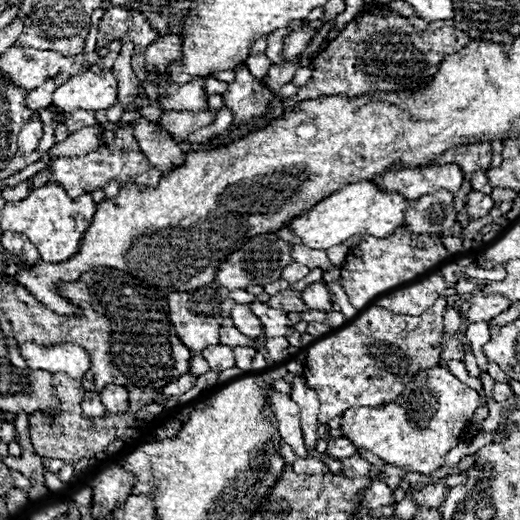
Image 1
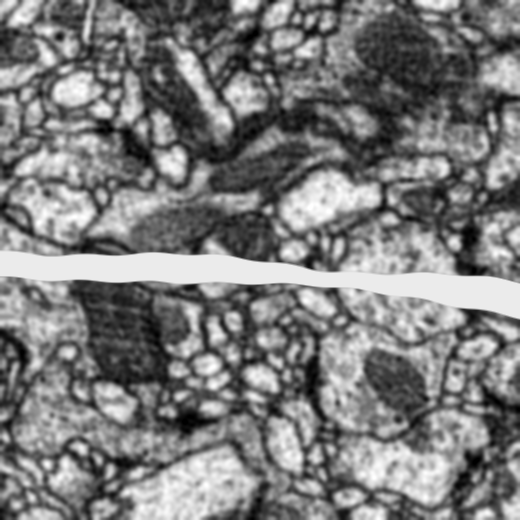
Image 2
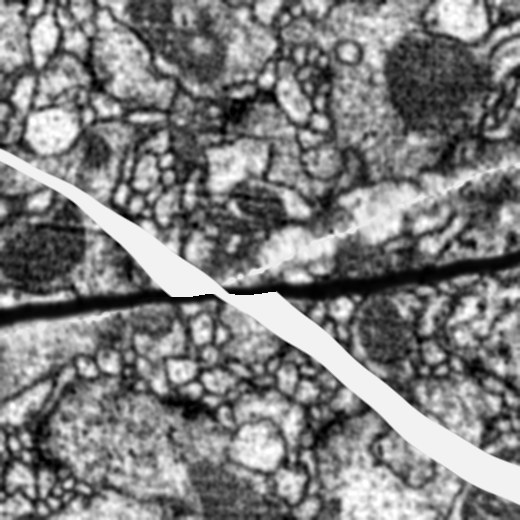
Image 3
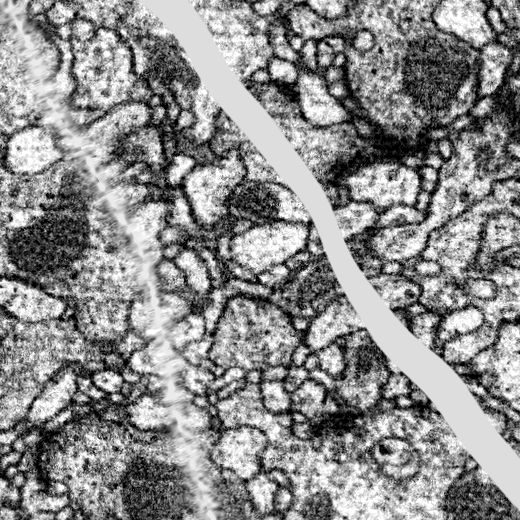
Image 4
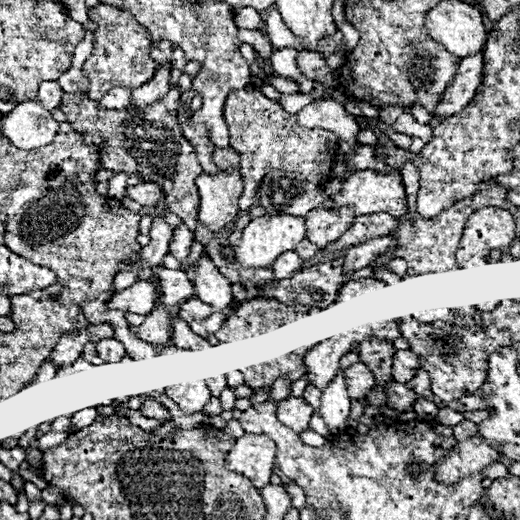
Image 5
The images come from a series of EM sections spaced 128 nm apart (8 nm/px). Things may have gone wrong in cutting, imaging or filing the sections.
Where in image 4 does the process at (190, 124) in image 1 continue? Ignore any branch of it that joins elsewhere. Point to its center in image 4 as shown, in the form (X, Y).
(150, 218)

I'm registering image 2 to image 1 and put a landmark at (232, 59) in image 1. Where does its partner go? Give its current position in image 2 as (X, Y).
(230, 39)

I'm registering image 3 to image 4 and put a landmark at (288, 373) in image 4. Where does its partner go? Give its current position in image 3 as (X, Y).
(299, 364)

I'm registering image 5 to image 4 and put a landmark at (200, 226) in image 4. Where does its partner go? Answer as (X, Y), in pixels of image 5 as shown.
(211, 214)

